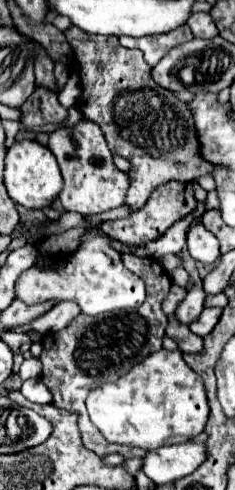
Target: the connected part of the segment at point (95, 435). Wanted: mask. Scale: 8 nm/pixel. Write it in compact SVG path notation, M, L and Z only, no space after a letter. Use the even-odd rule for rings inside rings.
M129 252L125 254L125 266L133 270L135 274L139 274L141 280L145 282L147 286L145 302L137 310L113 314L113 316L111 314L103 314L103 316L79 314L67 328L43 336L41 340L43 352L39 360L43 364L41 380L53 394L53 406L77 414L81 440L89 450L93 450L99 456L117 452L123 458L141 458L145 456L145 450L105 442L97 426L93 426L93 422L89 420L89 414L85 408L85 400L93 388L97 388L103 382L117 382L137 362L143 362L149 354L161 350L161 338L167 328L167 316L161 310L161 302L171 288L171 280L167 272L163 270L163 266L153 258L139 258Z

